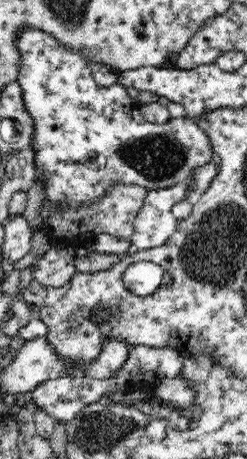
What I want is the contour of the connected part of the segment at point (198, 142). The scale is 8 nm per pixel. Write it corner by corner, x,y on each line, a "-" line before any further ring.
26,28
25,31
22,31
20,36
17,37
17,45
20,46
21,57
24,58
24,60
21,61
17,82
21,87
21,98
26,111
33,119
34,124
31,148
34,150
34,164
36,164
36,170
38,170
35,182
42,182
40,185
44,184
44,195
46,195
46,198
50,198
50,202
64,202
69,203
70,206
90,206
91,203
98,202
99,199
107,193
107,189
110,189
112,185
118,183
138,185
147,189
148,192
155,189
170,188
176,186
179,181
191,179
191,174
194,174
194,170
200,166
206,166
206,161
212,161
212,155
215,155
212,142
208,134
197,124
196,119
190,116
170,118
163,124
146,121
146,118
140,111
140,105
136,102
136,99
128,96
125,86
120,84
110,87
99,86
94,81
92,65
86,63
86,59
82,57
82,52
76,52
70,48
66,48
66,46
62,44
58,44
58,40
47,35
46,32
42,32
42,30

